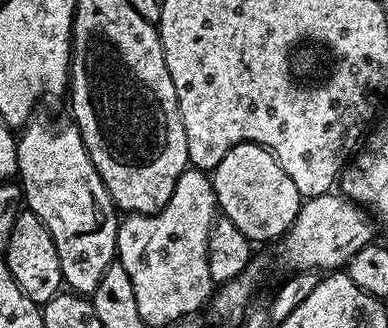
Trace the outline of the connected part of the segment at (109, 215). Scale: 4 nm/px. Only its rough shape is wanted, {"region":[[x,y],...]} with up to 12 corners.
{"region":[[73,121],[16,141],[25,209],[52,232],[63,283],[93,295],[120,211]]}

